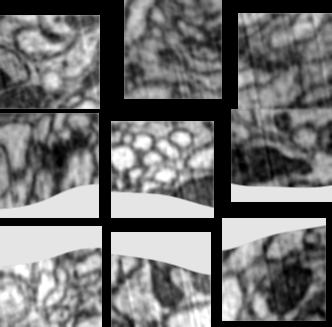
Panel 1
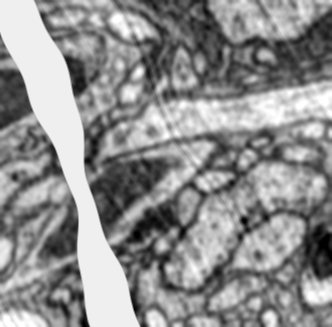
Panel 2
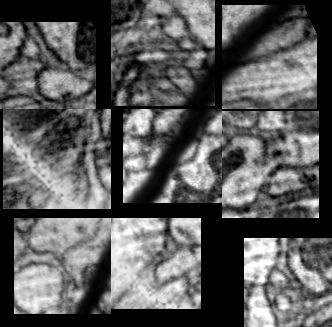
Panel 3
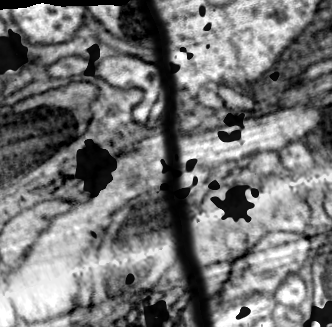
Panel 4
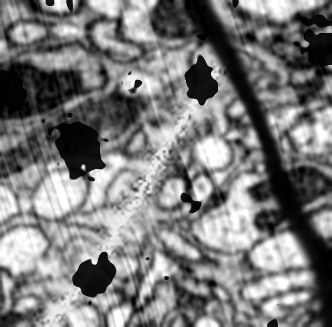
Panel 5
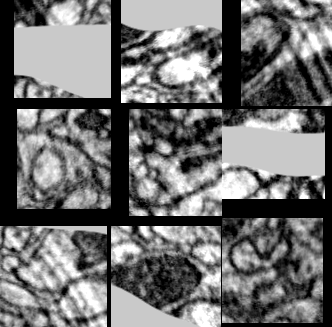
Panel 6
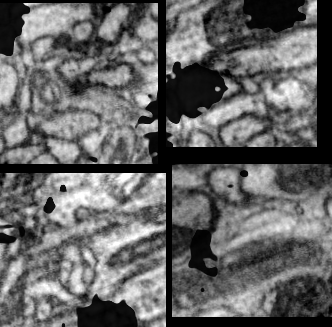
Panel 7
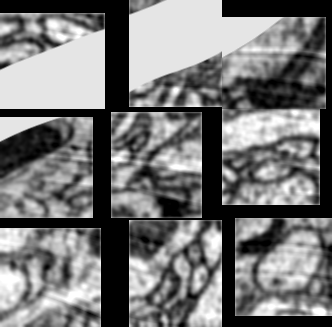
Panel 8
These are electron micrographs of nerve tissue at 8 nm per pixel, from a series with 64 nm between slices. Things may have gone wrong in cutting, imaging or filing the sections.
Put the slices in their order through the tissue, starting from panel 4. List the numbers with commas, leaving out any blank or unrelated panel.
4, 2, 8, 3, 1, 5, 6, 7

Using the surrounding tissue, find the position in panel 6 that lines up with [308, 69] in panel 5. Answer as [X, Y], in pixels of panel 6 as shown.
[191, 151]

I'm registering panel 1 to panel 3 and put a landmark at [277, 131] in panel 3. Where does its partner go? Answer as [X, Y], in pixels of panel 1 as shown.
[307, 149]

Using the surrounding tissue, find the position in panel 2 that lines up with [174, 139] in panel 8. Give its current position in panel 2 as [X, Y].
[192, 96]

